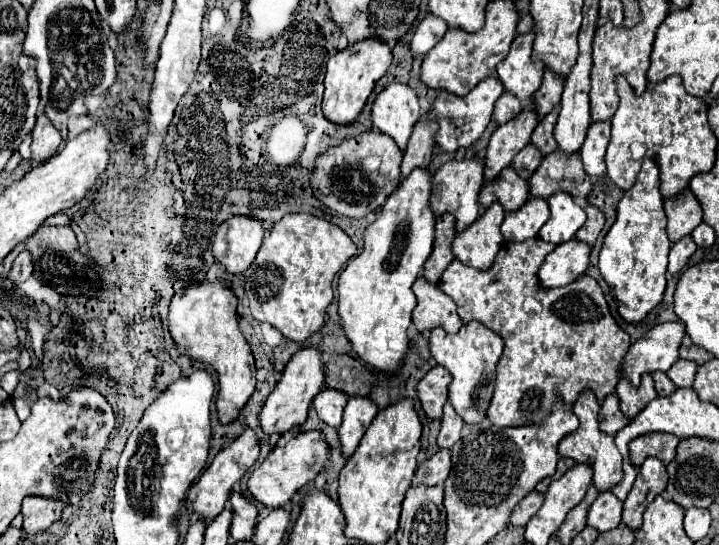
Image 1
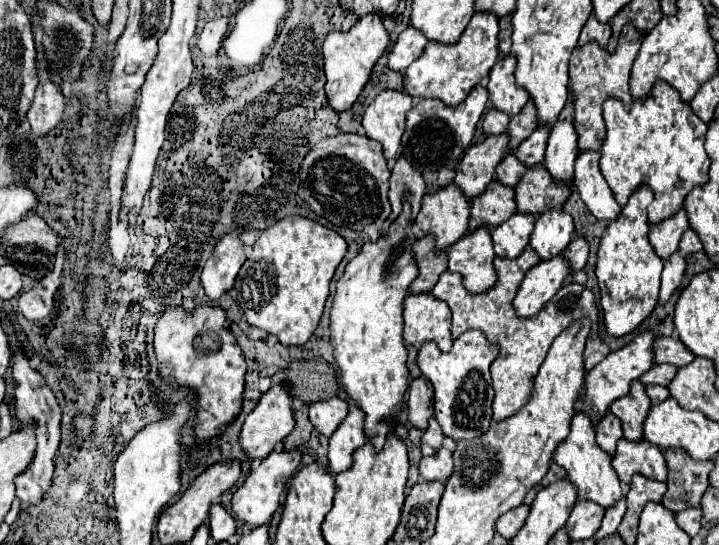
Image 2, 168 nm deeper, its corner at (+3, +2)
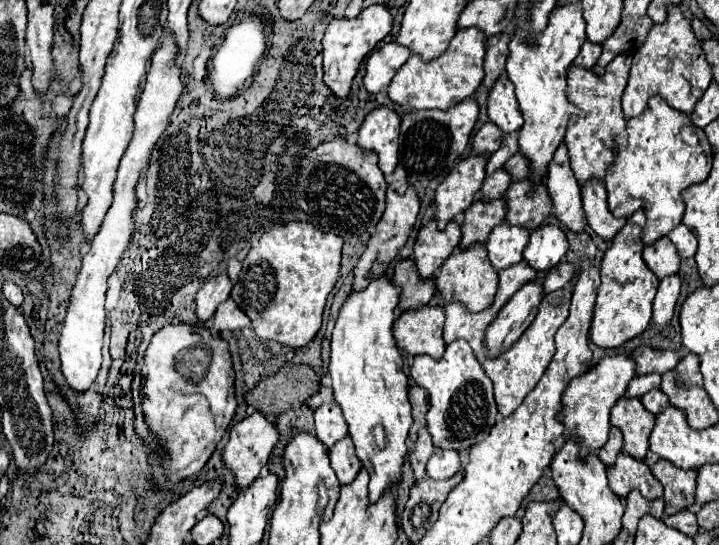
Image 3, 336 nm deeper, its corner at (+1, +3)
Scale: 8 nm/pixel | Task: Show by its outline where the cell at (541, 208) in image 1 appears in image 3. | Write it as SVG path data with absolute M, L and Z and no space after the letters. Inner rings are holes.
M500 223L488 237L486 249L494 269L504 269L522 261L522 251L528 245L528 235L524 227L516 227L510 223Z

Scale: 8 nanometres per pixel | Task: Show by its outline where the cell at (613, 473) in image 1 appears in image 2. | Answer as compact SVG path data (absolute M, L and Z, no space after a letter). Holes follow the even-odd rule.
M576 414L570 424L570 436L556 448L552 462L566 470L566 478L574 484L578 500L590 500L602 508L614 506L622 498L622 484L612 468L612 458L596 444L594 426L586 414Z

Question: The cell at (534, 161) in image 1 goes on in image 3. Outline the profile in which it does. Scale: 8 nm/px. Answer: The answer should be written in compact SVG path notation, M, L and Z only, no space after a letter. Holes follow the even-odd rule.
M506 169L494 171L490 177L486 177L482 187L482 197L486 199L502 199L506 195L506 189L512 183L512 175Z

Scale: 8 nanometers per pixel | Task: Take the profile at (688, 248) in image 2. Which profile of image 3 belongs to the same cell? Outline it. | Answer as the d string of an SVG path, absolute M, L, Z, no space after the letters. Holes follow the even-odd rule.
M678 225L676 229L672 229L670 239L672 239L672 243L676 245L680 257L694 257L694 255L696 255L698 241L696 241L694 233L688 231L686 225Z

